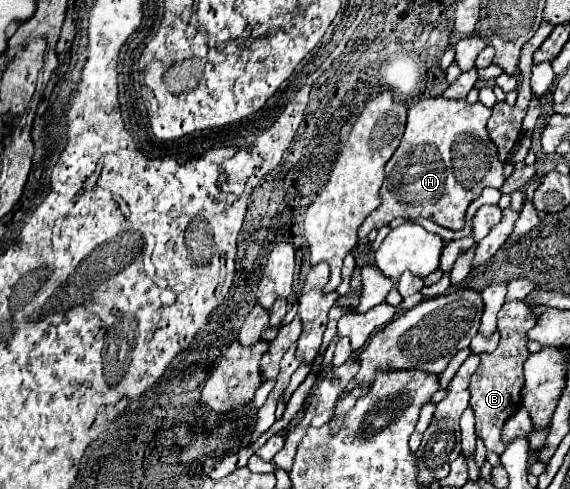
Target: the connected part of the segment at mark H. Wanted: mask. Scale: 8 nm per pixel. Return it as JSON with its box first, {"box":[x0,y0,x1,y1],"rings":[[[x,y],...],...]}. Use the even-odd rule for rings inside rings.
{"box":[358,97,504,237],"rings":[[[430,97],[422,99],[408,109],[408,121],[404,137],[386,163],[386,179],[380,189],[382,203],[366,217],[366,221],[358,229],[358,237],[366,237],[374,227],[380,229],[388,225],[396,217],[410,217],[410,219],[430,219],[446,229],[462,229],[466,225],[466,209],[474,199],[480,197],[484,187],[502,187],[504,171],[502,161],[498,159],[496,147],[486,133],[486,121],[490,117],[490,109],[480,101],[468,105],[466,101],[452,101],[446,97]]]}

